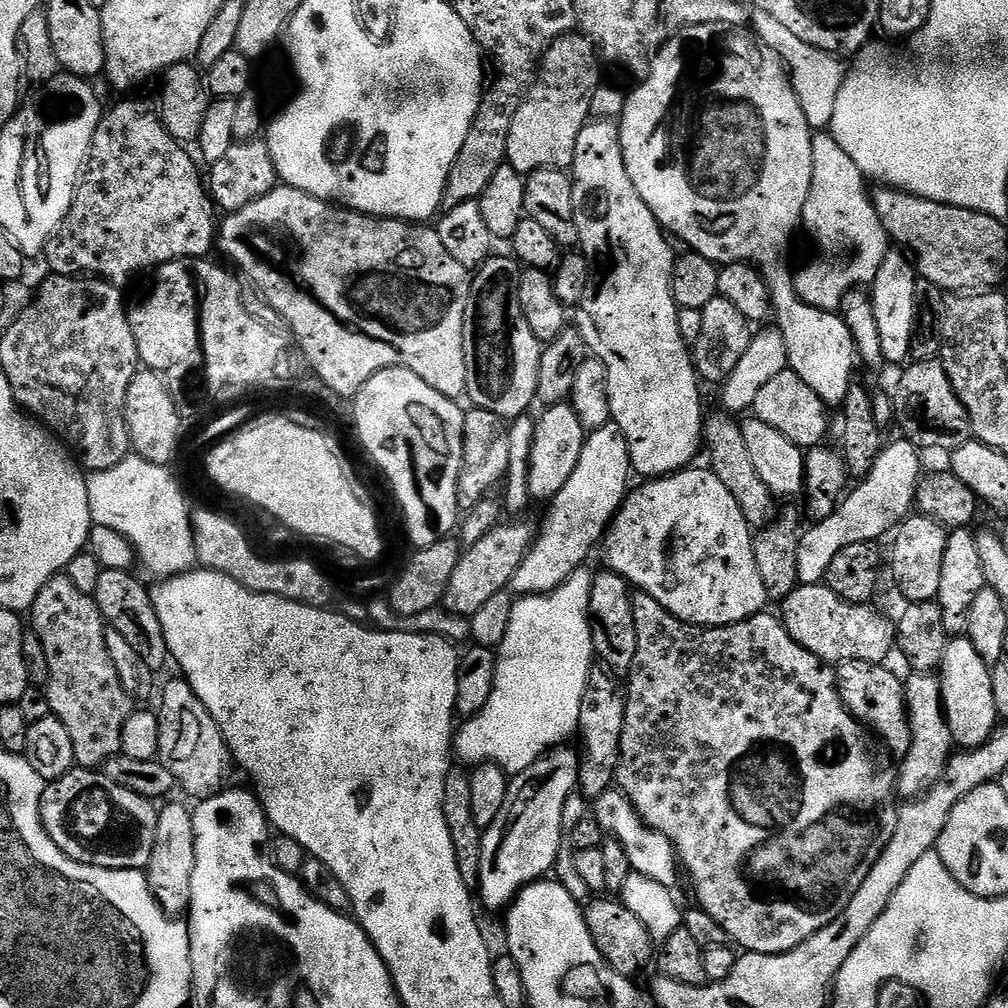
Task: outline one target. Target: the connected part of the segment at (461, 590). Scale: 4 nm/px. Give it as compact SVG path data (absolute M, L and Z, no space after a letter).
M520 518L515 522L501 523L499 528L490 530L486 538L467 545L463 549L458 566L450 578L448 588L444 591L443 607L460 617L474 617L487 603L497 599L499 592L509 587L515 572L527 558L529 549L538 536L537 529L532 529Z

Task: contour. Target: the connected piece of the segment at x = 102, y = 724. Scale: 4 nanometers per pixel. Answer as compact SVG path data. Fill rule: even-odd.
M59 574L38 591L30 615L31 631L41 639L50 668L46 693L51 715L60 719L70 733L76 764L99 769L121 755L122 734L134 711L134 700L123 688L110 660L104 615L98 610L96 597L82 594L67 574Z

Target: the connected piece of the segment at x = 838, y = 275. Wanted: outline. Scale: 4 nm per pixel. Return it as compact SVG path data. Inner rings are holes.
M817 131L812 137L812 195L804 207L802 228L803 231L808 231L809 238L816 243L820 253L801 272L799 270L795 273L797 294L811 305L825 310L835 309L847 292L875 281L876 271L890 250L889 234L872 205L872 196L867 186L869 187L862 170L854 166L854 158L850 158L850 154L846 154L846 150L842 150L842 146L838 146L836 139L827 131Z

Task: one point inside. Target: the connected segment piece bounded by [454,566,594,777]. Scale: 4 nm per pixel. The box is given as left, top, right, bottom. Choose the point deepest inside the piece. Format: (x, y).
(544, 661)

